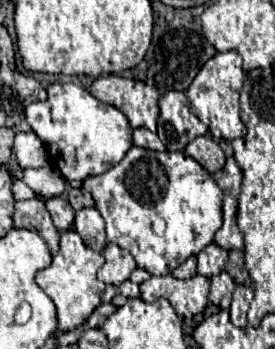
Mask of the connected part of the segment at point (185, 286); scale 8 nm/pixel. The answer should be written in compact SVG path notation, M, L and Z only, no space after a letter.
M172 274L152 276L140 284L140 298L144 302L154 302L166 298L178 316L192 318L204 312L208 304L210 280L206 276L194 276L190 280L178 280Z

